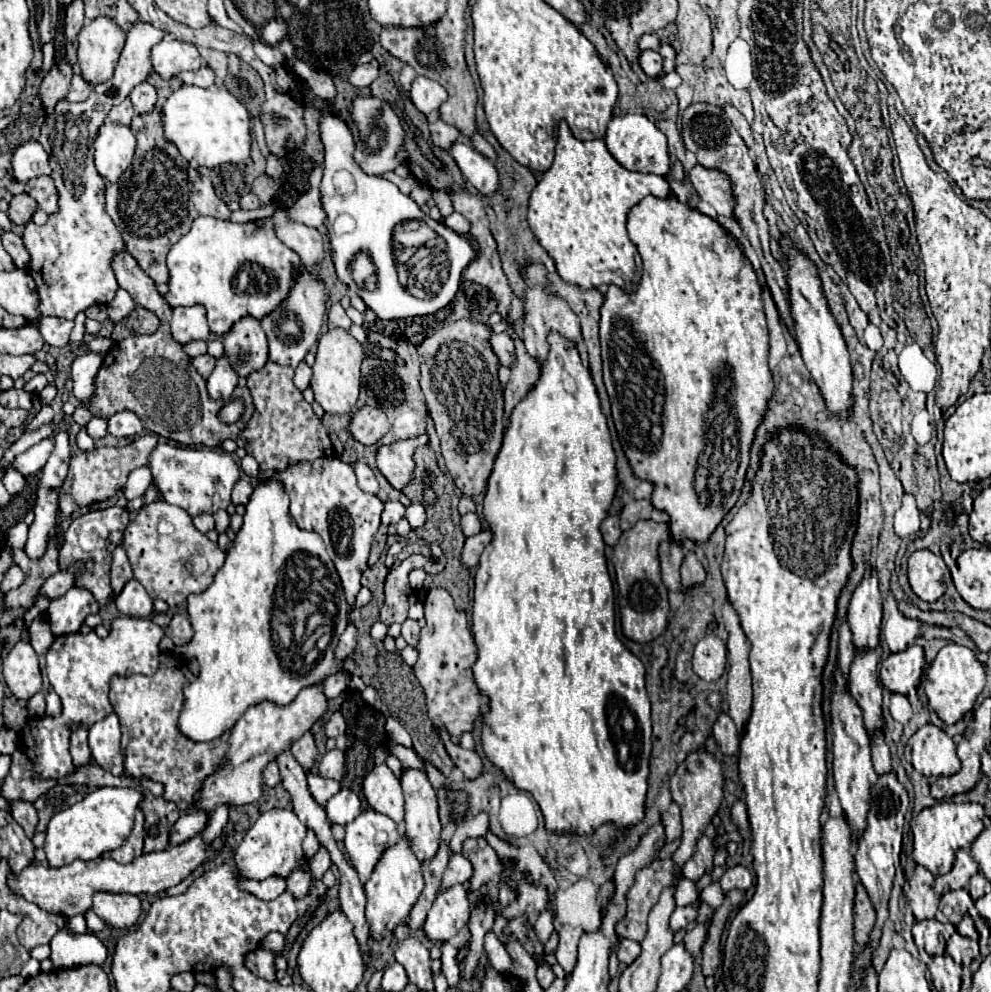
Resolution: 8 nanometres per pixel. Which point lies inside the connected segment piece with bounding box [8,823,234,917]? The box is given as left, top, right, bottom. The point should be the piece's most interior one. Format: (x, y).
(68, 890)

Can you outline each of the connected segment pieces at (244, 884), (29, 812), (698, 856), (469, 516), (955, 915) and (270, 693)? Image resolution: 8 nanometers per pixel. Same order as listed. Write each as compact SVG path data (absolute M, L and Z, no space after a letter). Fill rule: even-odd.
M270 877L266 881L252 881L252 879L242 879L240 887L244 891L250 891L252 895L264 899L264 901L274 901L286 891L286 881L282 877Z
M26 801L10 803L10 813L16 819L16 823L22 825L22 829L26 831L26 835L32 837L34 835L34 829L36 829L36 823L38 823L38 815L36 815L34 805L32 803L26 803Z
M702 835L698 839L698 845L696 845L696 851L694 855L684 863L682 867L682 875L686 879L700 879L704 873L712 871L714 869L714 845L712 845L712 839L708 839L706 835Z
M466 513L466 515L462 515L461 527L466 537L476 535L476 533L480 533L480 531L482 531L482 523L480 523L480 519L478 519L478 515L476 515L476 513Z
M953 890L942 895L935 918L942 922L957 925L975 903L970 894L964 890Z
M268 479L260 483L246 505L244 525L236 535L232 549L228 549L226 563L214 575L214 583L204 593L188 597L188 615L194 627L194 637L188 645L176 648L175 652L188 660L196 659L200 671L196 681L184 689L178 729L196 743L212 741L224 735L252 705L262 701L270 701L274 705L292 703L298 697L298 691L324 683L326 677L334 675L334 671L344 671L344 665L334 659L334 647L348 625L350 605L346 603L340 577L320 535L298 529L290 517L288 505L290 497L286 495L282 481ZM288 601L292 619L290 651L282 645L284 639L278 639L278 623L274 619L278 615L276 611L284 609L282 603Z

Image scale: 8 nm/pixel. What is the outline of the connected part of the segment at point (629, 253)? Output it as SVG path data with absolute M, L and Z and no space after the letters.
M560 121L556 157L552 167L540 177L530 197L528 223L538 243L556 263L558 275L566 283L574 283L588 291L600 285L618 285L632 291L638 273L638 251L626 231L626 215L630 207L644 197L670 197L668 181L660 175L632 173L618 165L602 139L578 141L566 121Z

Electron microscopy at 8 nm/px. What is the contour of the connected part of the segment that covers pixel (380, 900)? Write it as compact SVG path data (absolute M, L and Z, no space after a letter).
M400 835L396 845L390 845L382 859L376 863L372 877L366 881L366 919L370 923L370 935L372 937L384 937L390 931L394 931L396 925L404 923L410 915L410 909L414 907L418 895L422 893L424 879L422 879L422 861L414 855L412 843L406 839L406 835Z

